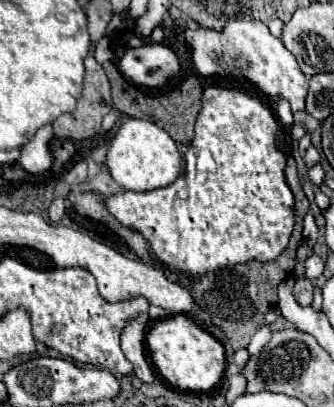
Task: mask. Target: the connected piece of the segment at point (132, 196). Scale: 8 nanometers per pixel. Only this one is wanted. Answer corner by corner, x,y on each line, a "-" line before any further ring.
210,85
202,91
202,111
196,117
196,125
194,125
194,141
190,143
188,151
186,151
186,171
182,175
182,179
176,179
172,185
162,187
162,189
152,189
152,191
144,191
144,193
136,193
136,191
126,191
114,197
106,199
106,207
108,211
126,227
136,229
138,233
144,235
144,239
152,245
154,255
166,263
172,269
180,269
180,271
188,271
188,273
208,273
208,271
216,271
228,265
238,265
238,263
248,263
248,261
272,261
276,259
288,245
288,239
292,235
292,227
294,227
294,195
286,183
284,177
284,167
286,167
286,155
278,149
276,145
276,135
280,131
280,121
276,119
276,115
272,113
272,109
268,105
264,105
258,97
246,93
240,87
216,87

